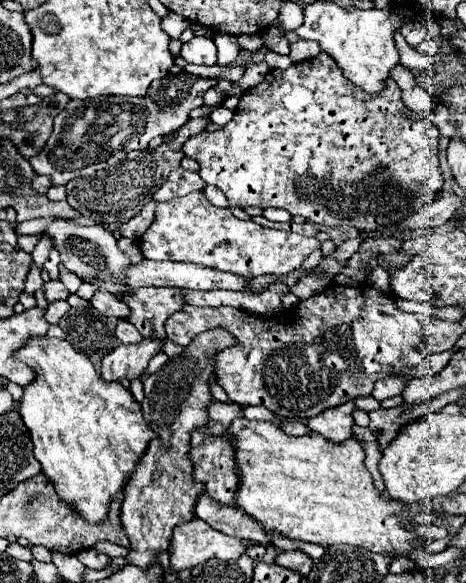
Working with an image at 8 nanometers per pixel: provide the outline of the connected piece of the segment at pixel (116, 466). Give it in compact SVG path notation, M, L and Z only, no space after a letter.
M32 338L24 348L16 352L16 358L36 372L36 382L24 388L20 400L20 414L30 430L34 442L34 456L42 464L42 472L54 484L60 500L68 504L88 522L104 522L110 512L112 496L122 492L130 482L140 458L146 454L148 442L156 438L146 420L142 418L140 404L120 382L106 382L98 372L94 372L92 362L76 352L64 340Z

